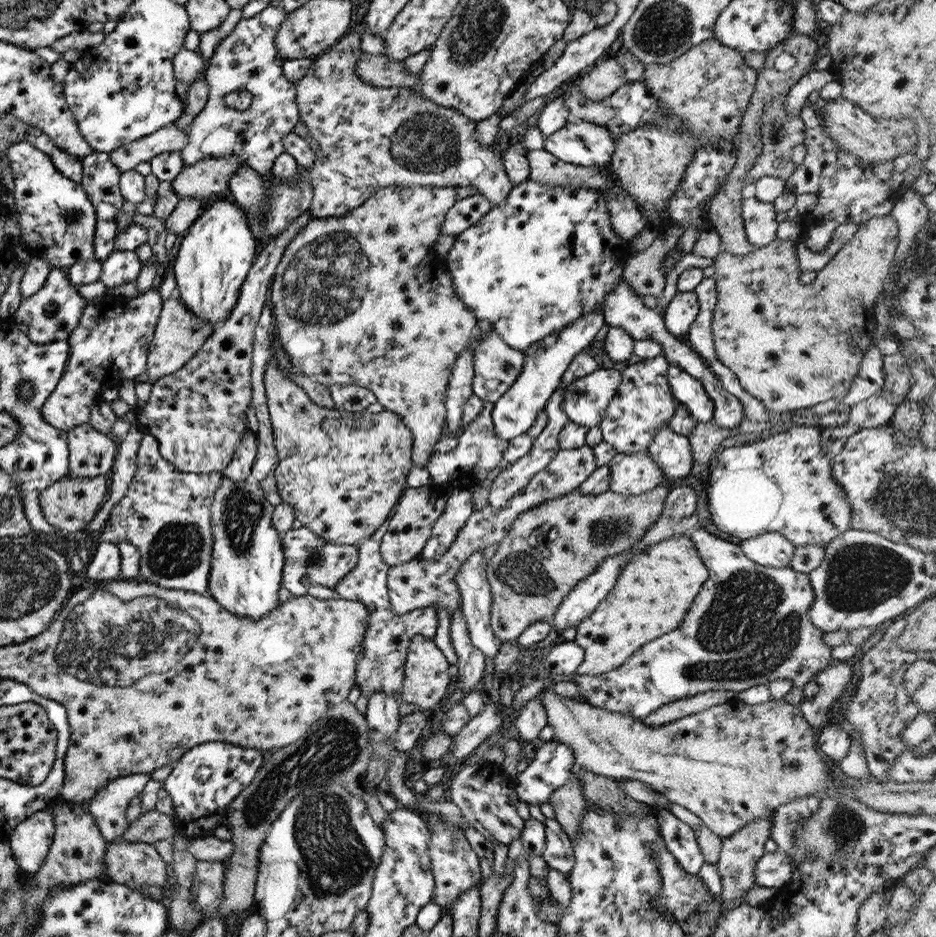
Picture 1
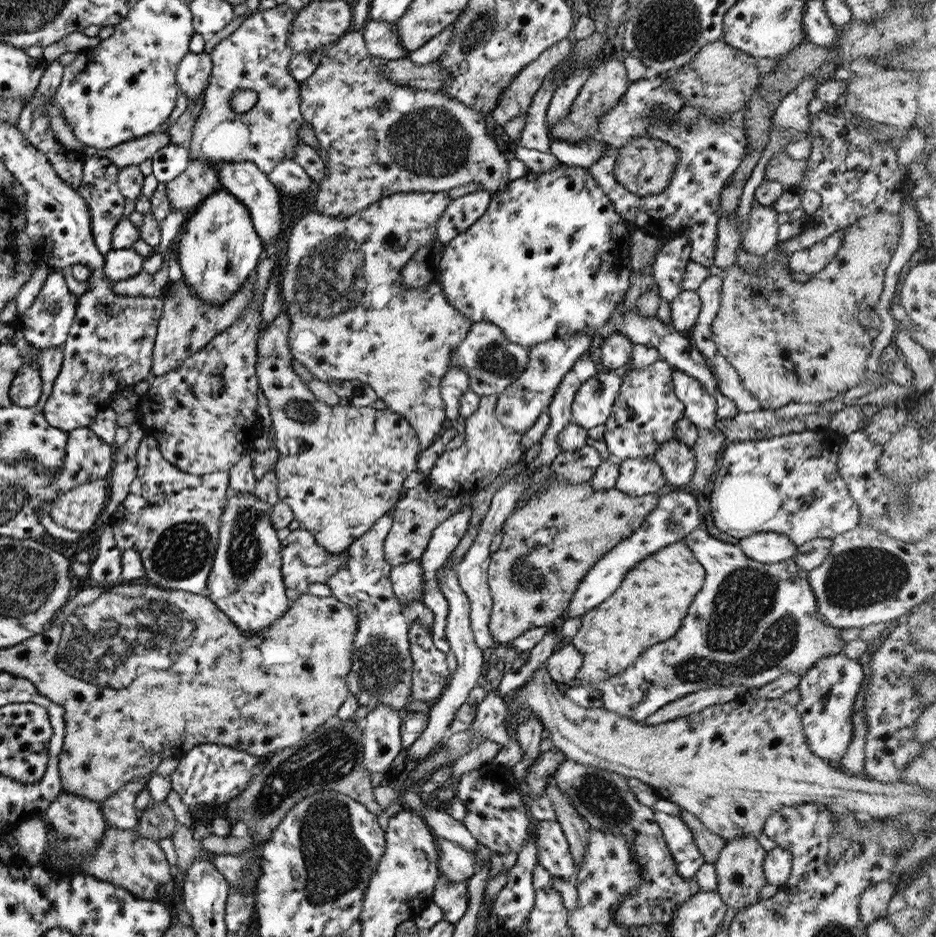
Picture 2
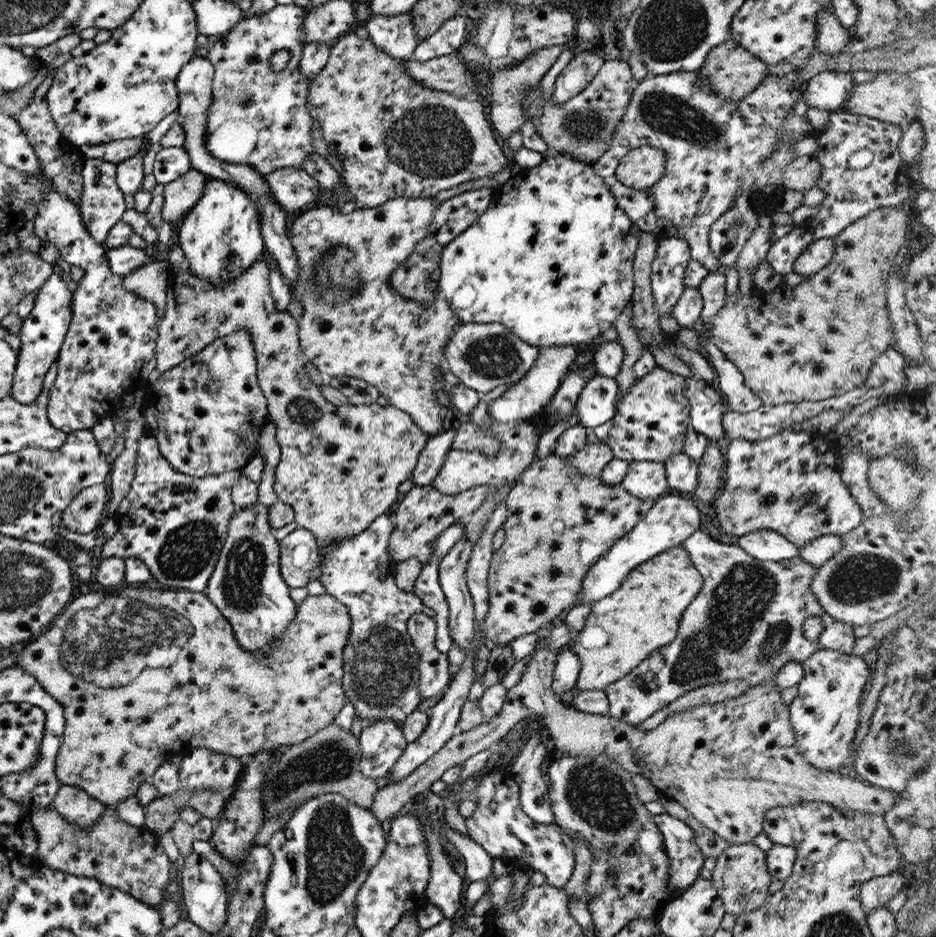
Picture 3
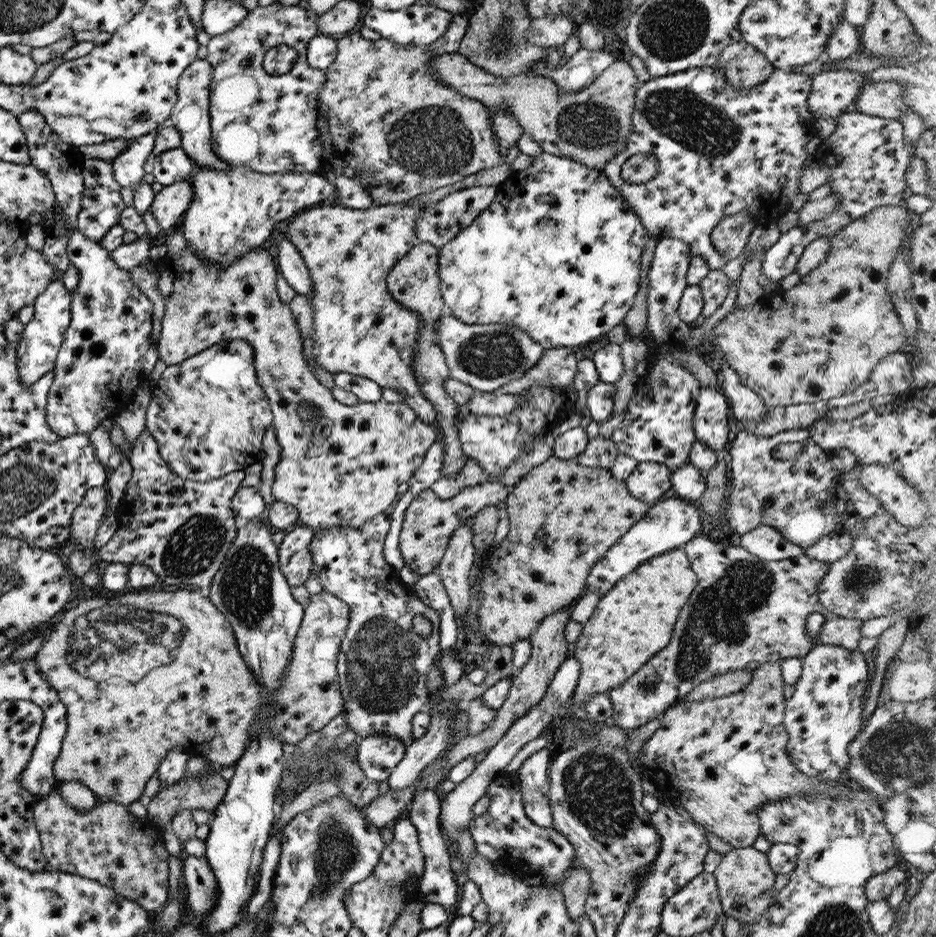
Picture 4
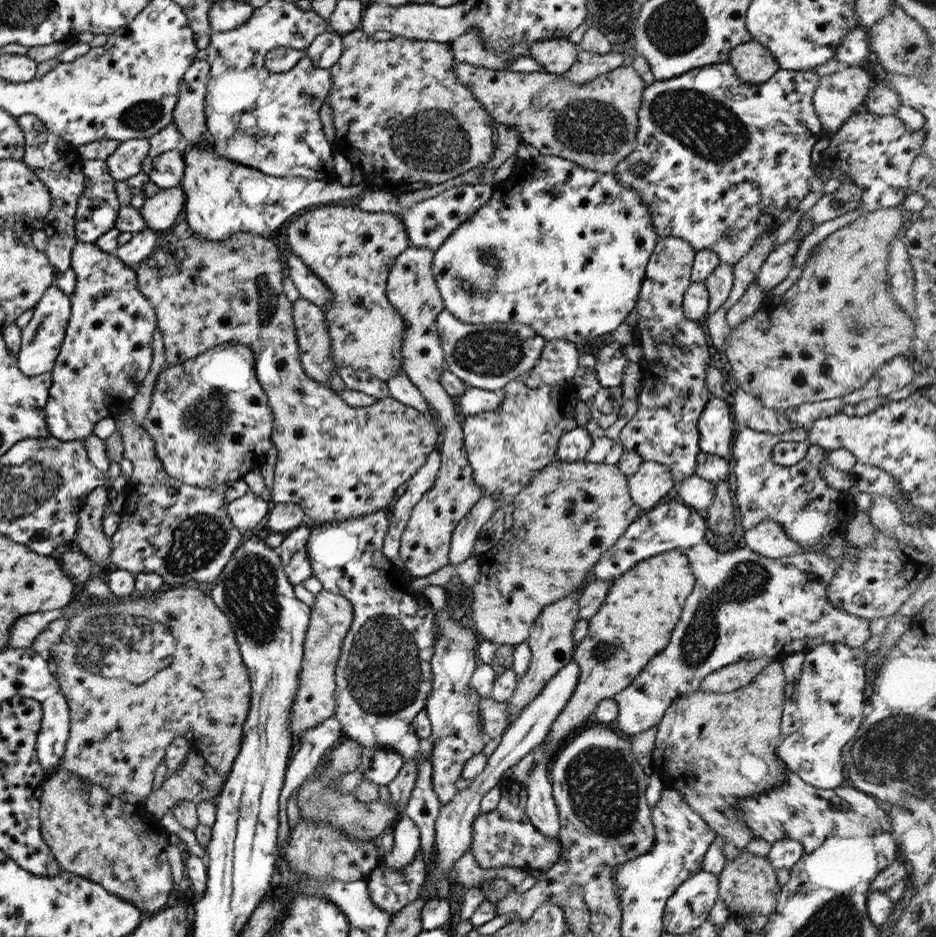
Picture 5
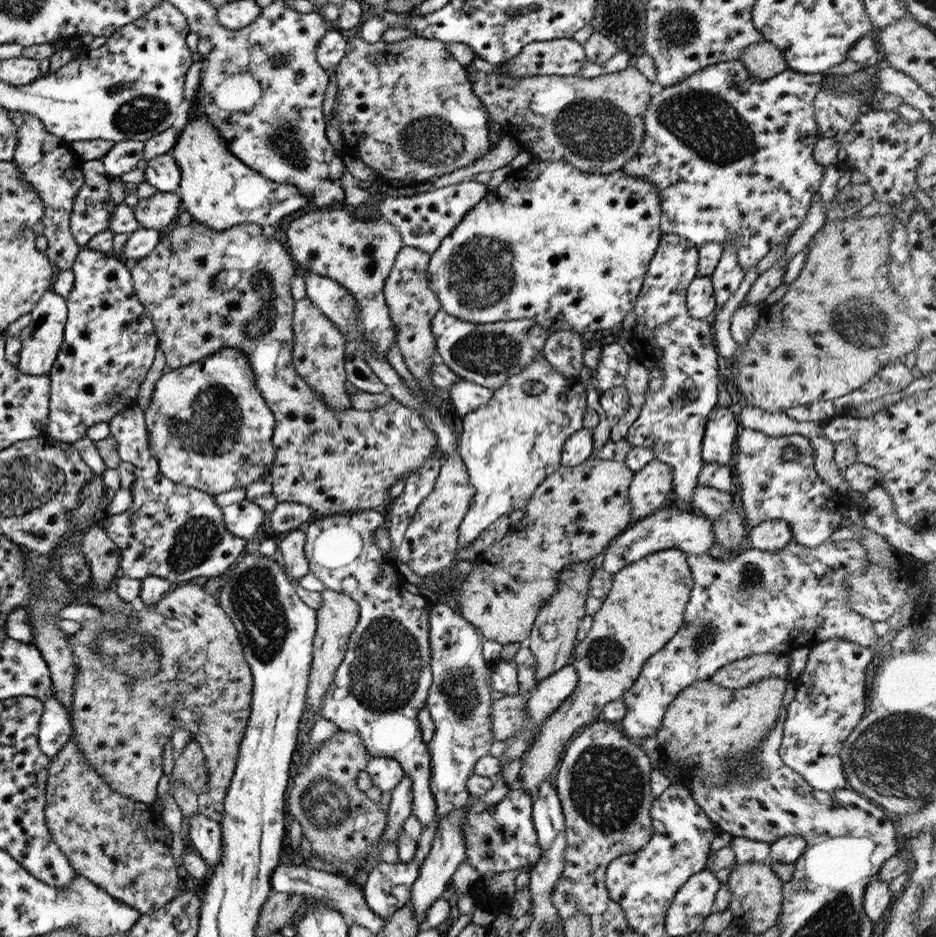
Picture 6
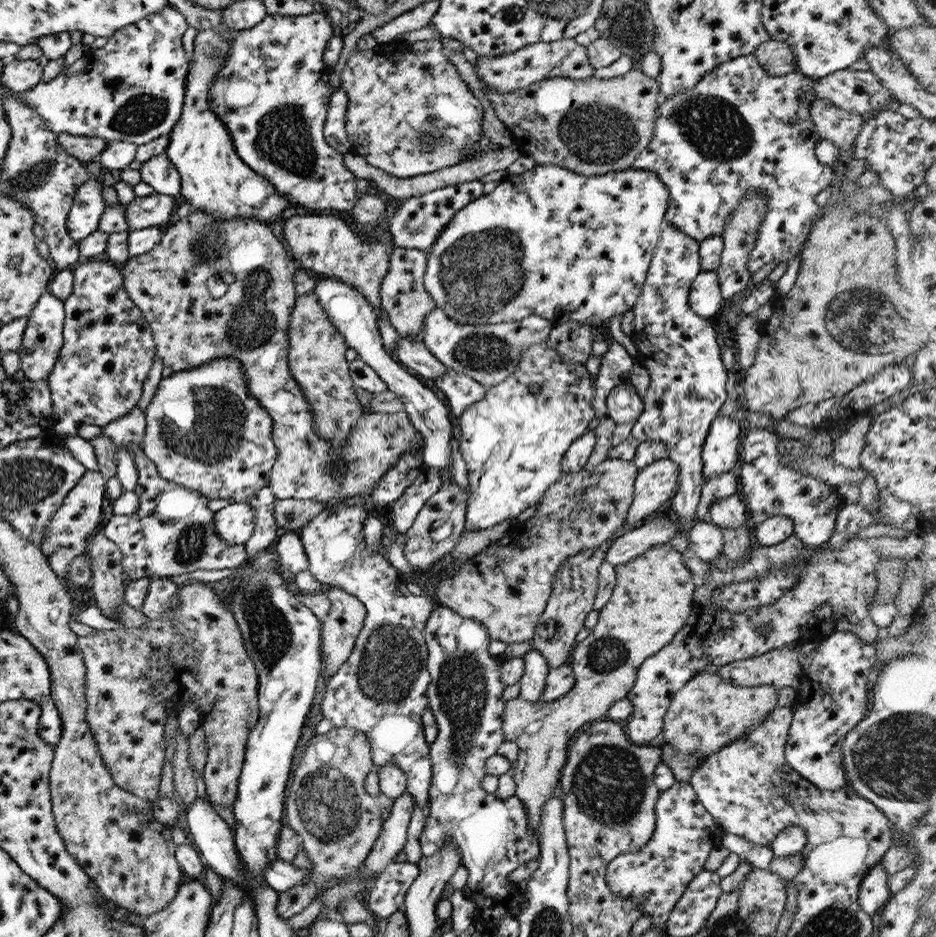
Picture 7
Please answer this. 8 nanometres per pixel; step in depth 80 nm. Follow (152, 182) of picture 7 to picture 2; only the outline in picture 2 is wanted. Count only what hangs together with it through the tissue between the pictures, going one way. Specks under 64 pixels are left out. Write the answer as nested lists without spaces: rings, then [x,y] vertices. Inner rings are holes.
[[[181,145],[159,148],[150,158],[152,174],[157,182],[166,183],[173,180],[189,164],[187,149]]]

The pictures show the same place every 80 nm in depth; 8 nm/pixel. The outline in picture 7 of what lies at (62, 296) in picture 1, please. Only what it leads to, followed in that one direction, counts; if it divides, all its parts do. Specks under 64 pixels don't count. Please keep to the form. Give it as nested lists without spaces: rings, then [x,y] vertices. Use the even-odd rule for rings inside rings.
[[[45,292],[33,305],[26,317],[26,325],[18,346],[18,355],[21,370],[25,379],[47,380],[58,352],[62,347],[62,324],[64,319],[63,301],[54,298],[49,292]]]

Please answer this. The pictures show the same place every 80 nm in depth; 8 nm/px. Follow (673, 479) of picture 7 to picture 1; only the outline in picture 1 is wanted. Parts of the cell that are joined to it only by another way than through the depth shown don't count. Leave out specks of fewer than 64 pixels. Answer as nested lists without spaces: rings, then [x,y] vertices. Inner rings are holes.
[[[643,450],[641,452],[629,452],[625,454],[617,452],[606,465],[610,468],[607,491],[615,492],[623,497],[636,496],[648,492],[649,489],[659,485],[664,476],[657,464]]]

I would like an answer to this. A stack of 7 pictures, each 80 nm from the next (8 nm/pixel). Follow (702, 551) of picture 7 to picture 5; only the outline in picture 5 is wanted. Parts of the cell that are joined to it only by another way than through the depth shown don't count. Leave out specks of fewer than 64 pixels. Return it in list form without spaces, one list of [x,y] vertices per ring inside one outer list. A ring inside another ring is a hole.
[[[657,504],[640,516],[617,538],[591,570],[591,580],[606,580],[610,583],[633,568],[637,562],[654,556],[654,554],[673,549],[684,550],[704,541],[706,520],[696,514],[692,508],[681,504]]]

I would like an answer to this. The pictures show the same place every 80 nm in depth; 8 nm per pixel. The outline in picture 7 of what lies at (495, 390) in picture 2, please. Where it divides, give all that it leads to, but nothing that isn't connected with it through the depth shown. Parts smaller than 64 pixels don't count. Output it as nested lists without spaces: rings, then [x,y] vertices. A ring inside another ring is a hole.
[[[435,307],[423,317],[421,337],[425,348],[428,348],[446,369],[470,376],[481,386],[489,388],[508,377],[517,368],[521,351],[525,347],[545,341],[552,327],[551,321],[537,315],[491,325],[459,324]]]

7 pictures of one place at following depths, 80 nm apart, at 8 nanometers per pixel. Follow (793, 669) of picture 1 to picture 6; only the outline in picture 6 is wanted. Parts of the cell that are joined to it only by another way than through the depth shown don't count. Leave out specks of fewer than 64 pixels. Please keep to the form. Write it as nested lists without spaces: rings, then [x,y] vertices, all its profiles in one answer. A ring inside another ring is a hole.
[[[855,538],[840,542],[826,541],[813,548],[801,546],[791,539],[791,542],[789,542],[787,546],[773,552],[765,552],[743,546],[738,550],[738,552],[732,554],[731,558],[728,558],[728,560],[725,561],[716,560],[708,554],[688,553],[685,553],[685,560],[692,575],[693,588],[691,588],[691,596],[689,596],[689,602],[687,602],[685,612],[683,612],[683,624],[681,624],[679,632],[675,632],[675,635],[673,635],[673,637],[665,644],[665,646],[663,646],[663,648],[661,648],[661,650],[654,652],[647,660],[645,660],[641,670],[639,671],[639,676],[631,685],[631,688],[628,688],[621,695],[621,698],[619,698],[626,706],[624,717],[619,720],[621,722],[621,732],[623,732],[623,734],[632,741],[637,741],[651,734],[655,735],[659,731],[665,711],[678,692],[681,692],[681,690],[683,690],[686,686],[689,686],[692,682],[713,676],[713,673],[716,670],[719,670],[719,668],[733,662],[734,660],[771,652],[791,653],[793,650],[797,650],[799,648],[807,648],[811,650],[811,648],[815,647],[817,644],[835,638],[841,638],[841,640],[847,640],[847,642],[853,642],[853,644],[859,644],[859,646],[863,647],[874,647],[875,641],[877,641],[878,631],[875,628],[875,623],[871,622],[868,618],[857,614],[848,605],[849,591],[846,589],[843,579],[845,579],[847,575],[861,573],[861,571],[867,567],[868,562],[867,551],[863,548],[863,546],[861,546],[861,542],[857,542]]]

